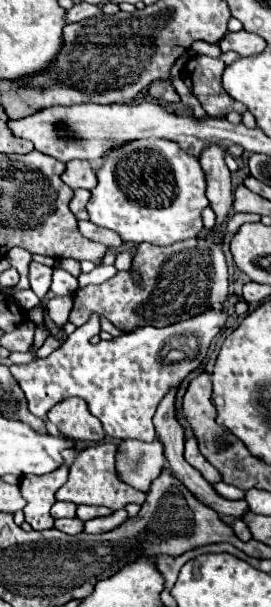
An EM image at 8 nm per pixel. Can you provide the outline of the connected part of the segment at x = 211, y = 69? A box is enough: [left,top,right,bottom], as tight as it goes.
[183,51,247,117]

